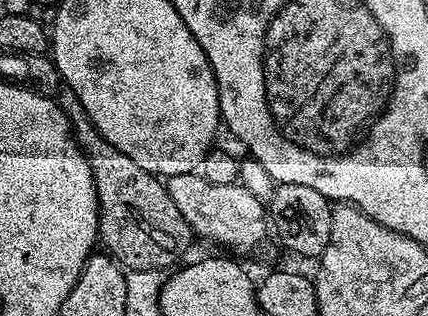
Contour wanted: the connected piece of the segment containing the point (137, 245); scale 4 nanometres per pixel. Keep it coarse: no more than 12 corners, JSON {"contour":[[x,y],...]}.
{"contour":[[73,88],[54,99],[94,175],[99,244],[171,270],[194,234],[167,184],[102,139]]}

